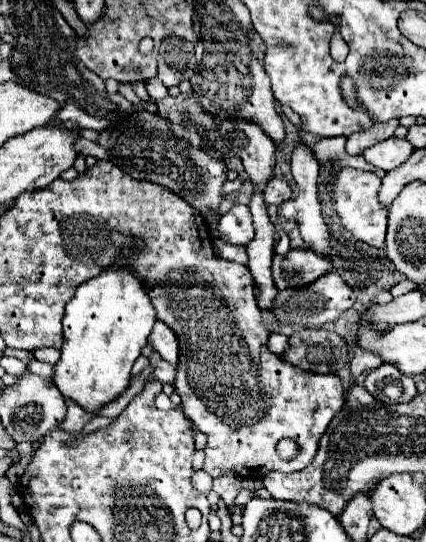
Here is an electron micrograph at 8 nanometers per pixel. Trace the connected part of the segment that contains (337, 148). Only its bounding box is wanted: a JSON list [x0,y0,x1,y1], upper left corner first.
[312,137,376,171]

